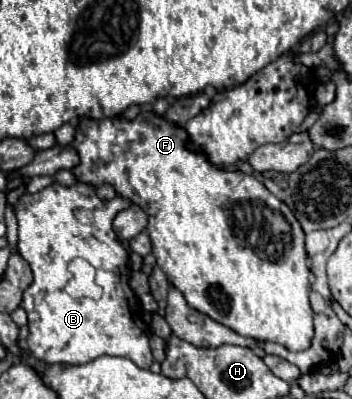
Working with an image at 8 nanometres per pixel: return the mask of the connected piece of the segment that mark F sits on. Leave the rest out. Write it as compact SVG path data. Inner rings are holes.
M142 109L134 119L124 119L122 115L112 119L80 117L74 129L76 135L72 147L78 151L80 161L70 169L72 175L90 187L108 183L122 199L128 199L144 213L148 213L146 227L156 227L156 233L152 233L152 253L156 263L168 281L182 291L190 307L230 327L242 337L274 341L288 347L290 351L308 349L308 343L314 335L312 307L308 299L310 269L306 265L302 227L286 203L274 197L252 173L224 171L210 163L202 151L188 149L186 129L166 121L152 109ZM170 227L208 227L208 241L202 239L196 231L192 237L186 237L188 241L172 233L164 233L164 229ZM254 227L260 227L260 239L250 243Z

